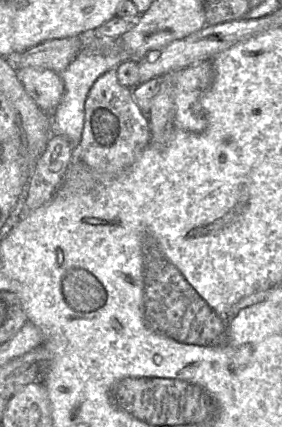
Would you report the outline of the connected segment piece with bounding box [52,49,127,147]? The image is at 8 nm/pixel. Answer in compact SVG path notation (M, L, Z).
M81 49L75 59L61 73L64 84L64 93L61 102L52 117L52 134L65 136L74 147L78 147L84 127L85 102L89 90L94 82L105 72L116 67L127 60L123 52L119 54L99 54Z

